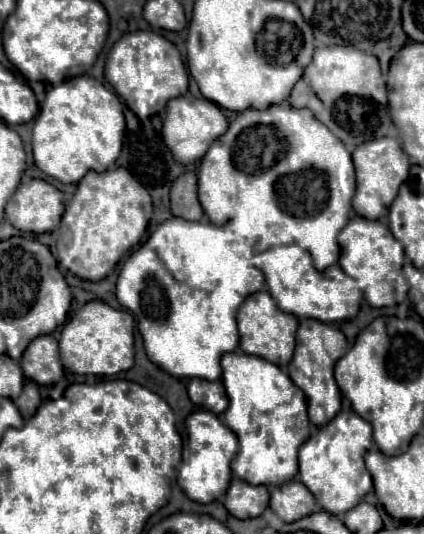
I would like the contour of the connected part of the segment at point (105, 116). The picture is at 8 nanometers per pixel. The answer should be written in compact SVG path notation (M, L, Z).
M75 76L53 86L33 126L33 156L37 168L63 184L79 182L89 170L105 172L123 148L125 116L121 108L119 98L91 76Z

